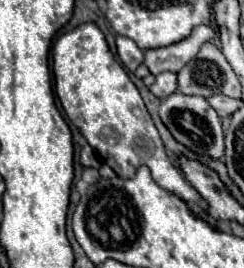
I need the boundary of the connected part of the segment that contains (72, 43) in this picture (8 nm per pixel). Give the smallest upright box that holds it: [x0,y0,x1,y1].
[53,24,209,222]

